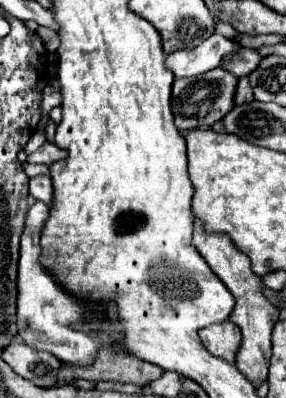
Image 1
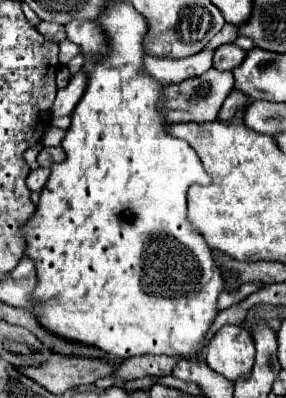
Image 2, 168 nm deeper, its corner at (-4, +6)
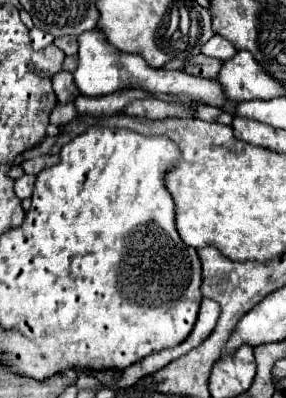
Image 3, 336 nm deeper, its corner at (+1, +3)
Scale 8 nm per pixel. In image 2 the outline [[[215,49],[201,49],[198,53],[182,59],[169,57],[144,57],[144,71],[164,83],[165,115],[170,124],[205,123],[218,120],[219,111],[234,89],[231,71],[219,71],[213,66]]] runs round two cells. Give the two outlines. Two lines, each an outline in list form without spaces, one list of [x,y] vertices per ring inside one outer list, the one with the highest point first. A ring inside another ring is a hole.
[[[201,49],[198,53],[182,59],[169,57],[144,57],[144,71],[164,86],[185,81],[190,77],[197,77],[212,69],[215,49]]]
[[[215,68],[197,77],[190,77],[179,83],[164,86],[165,115],[170,124],[205,123],[218,120],[219,111],[234,89],[234,75],[231,71]]]

